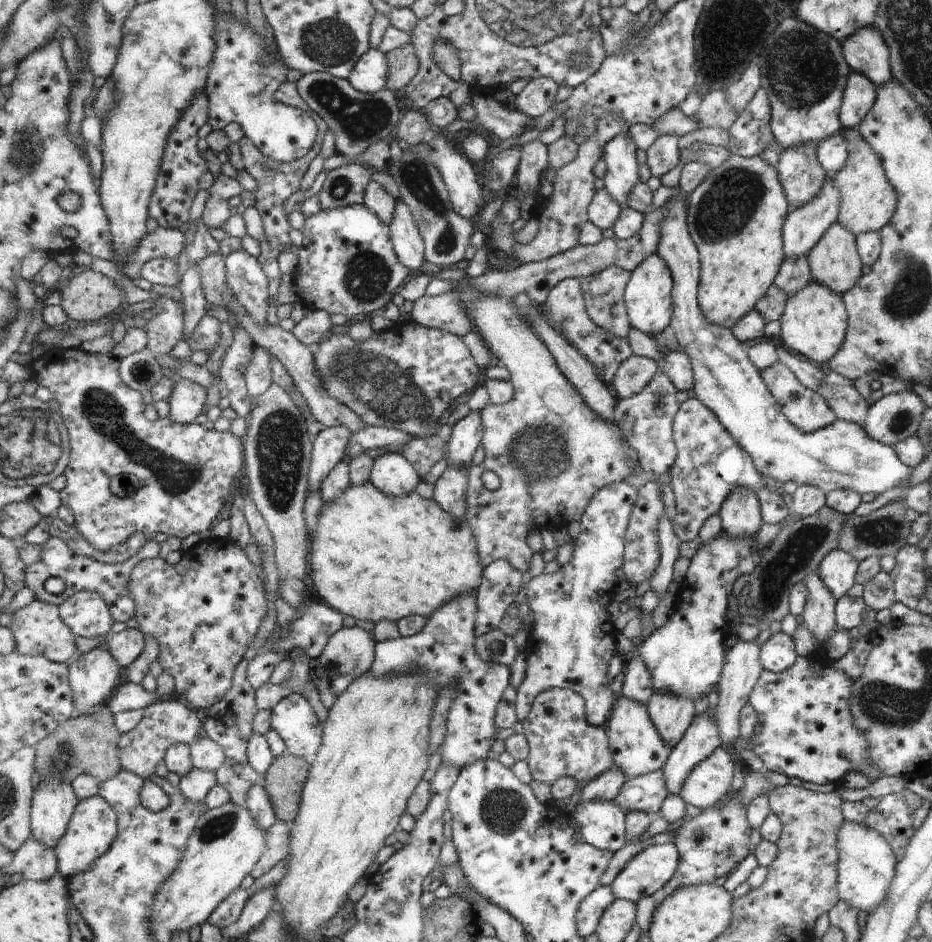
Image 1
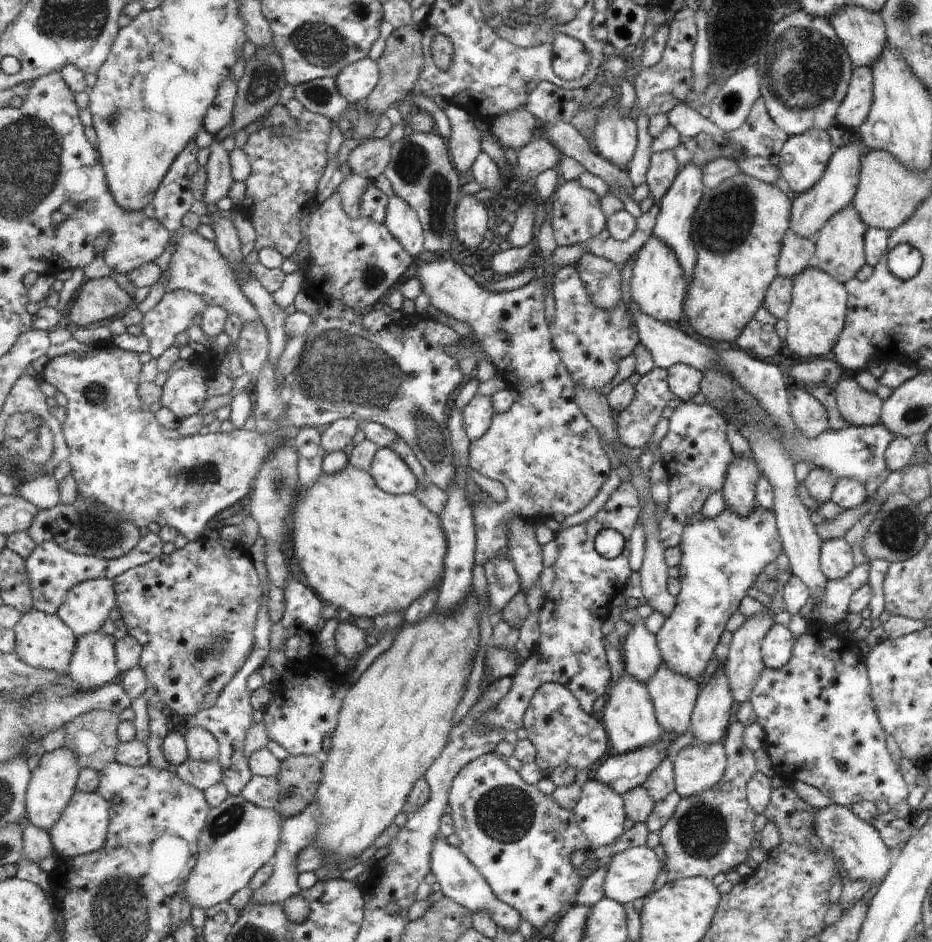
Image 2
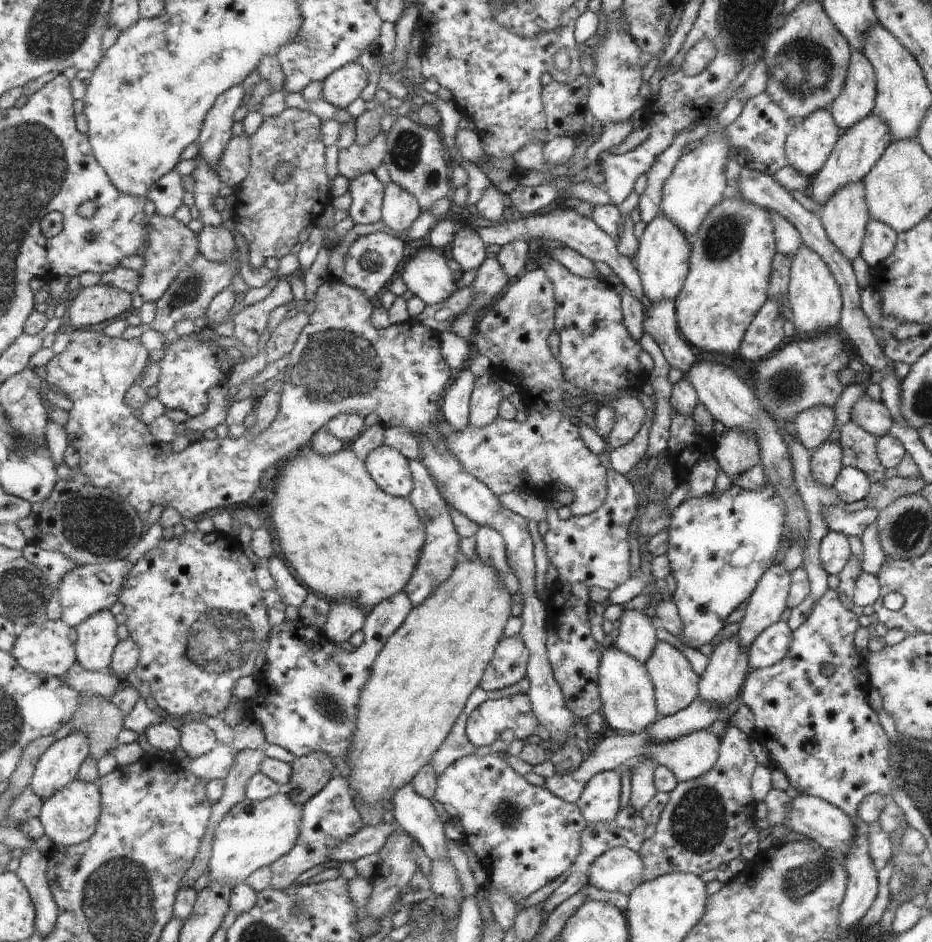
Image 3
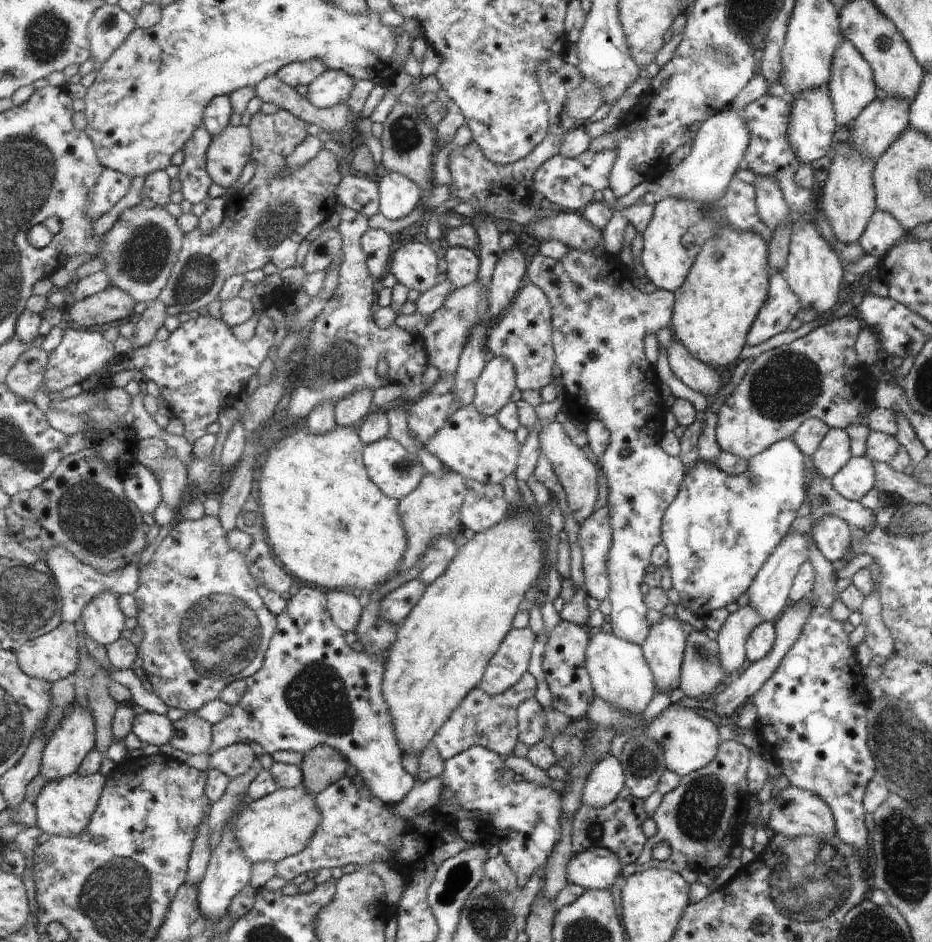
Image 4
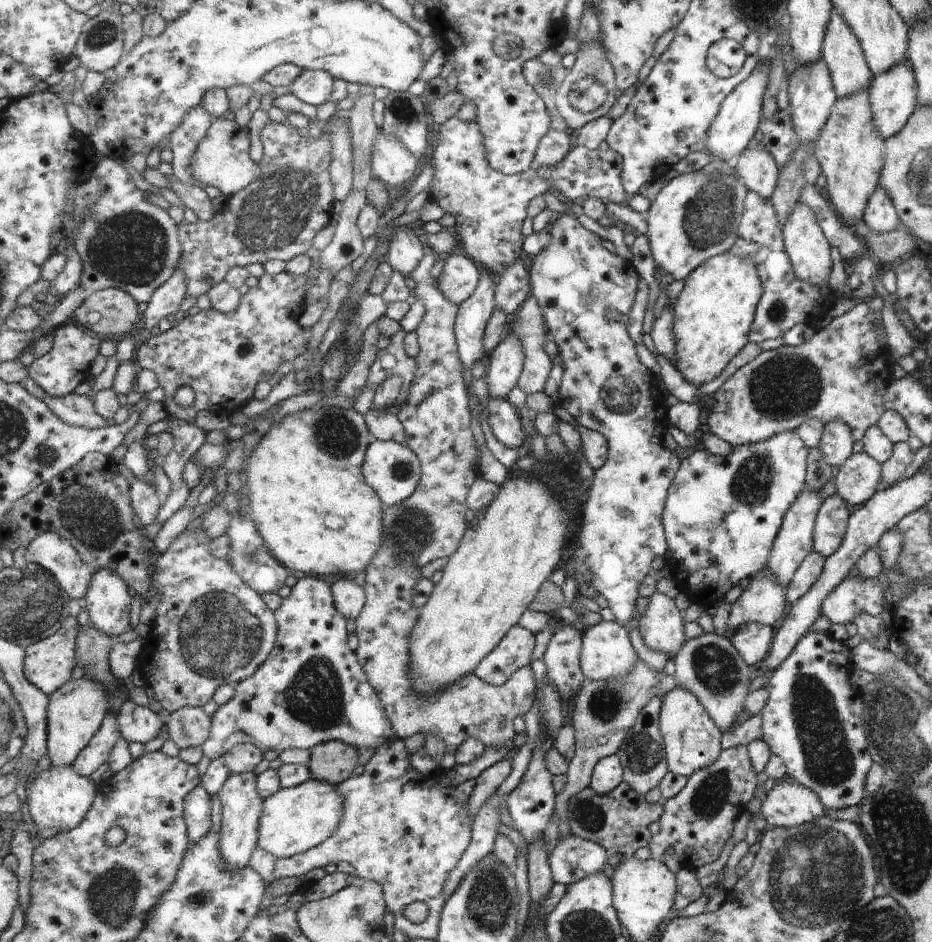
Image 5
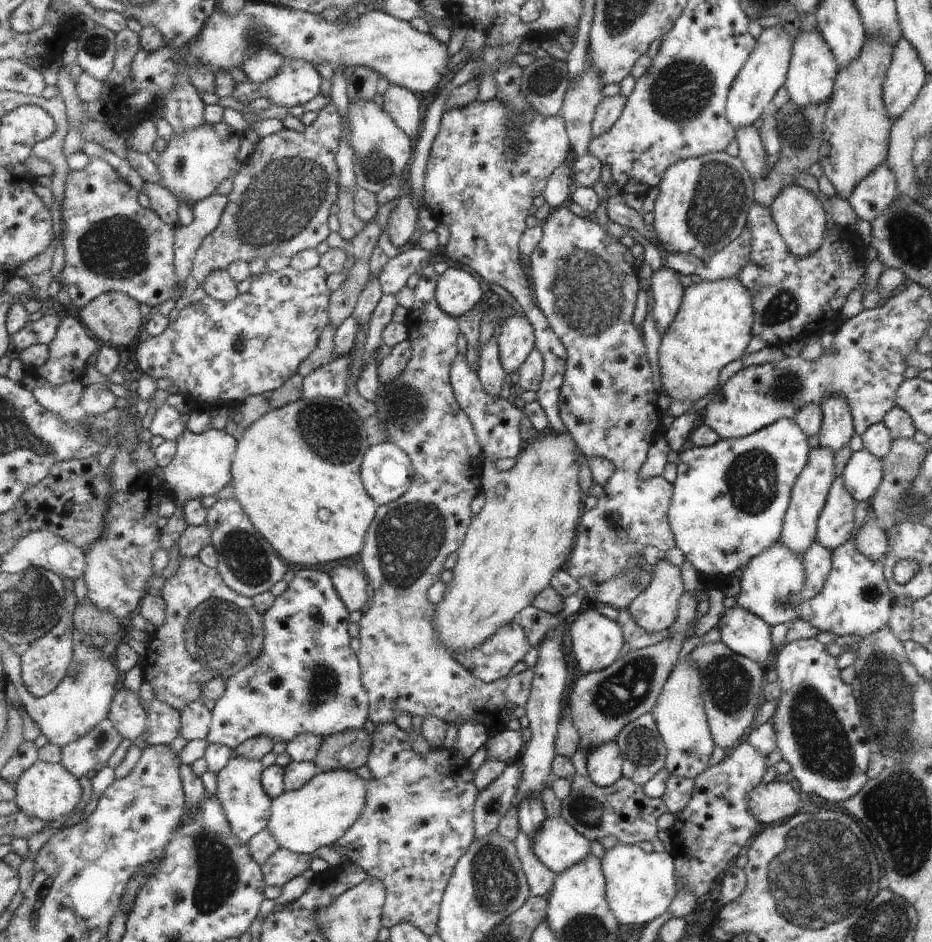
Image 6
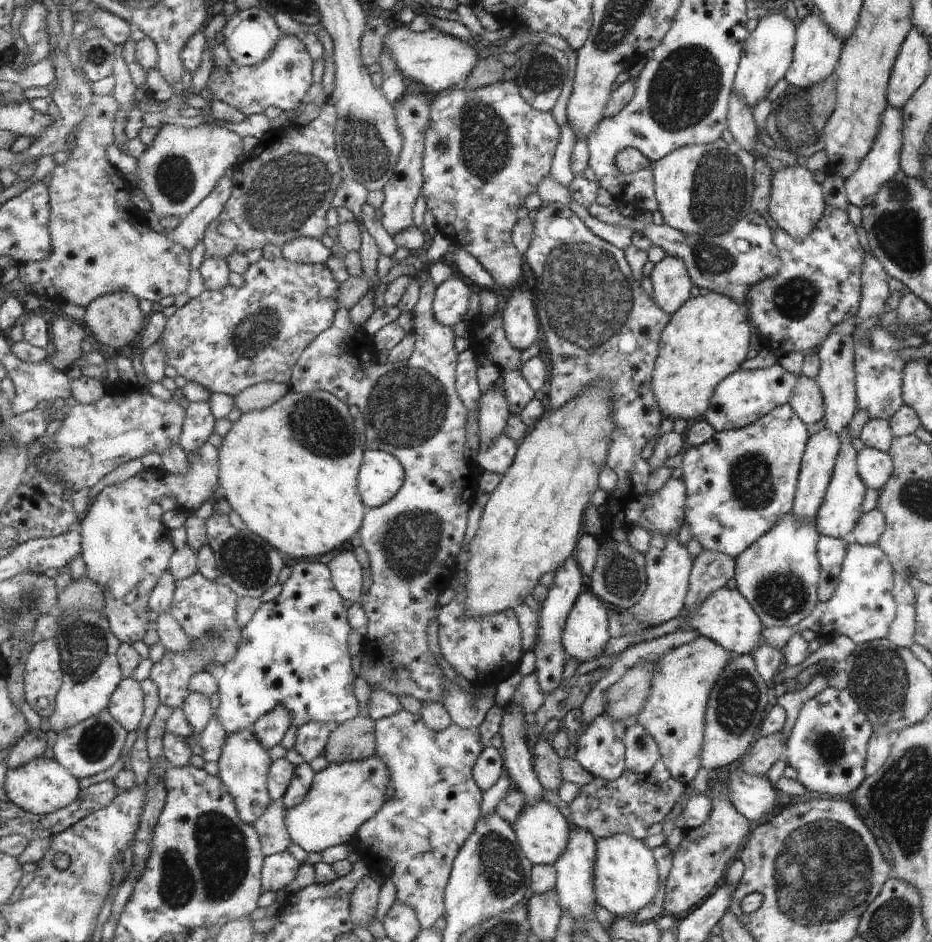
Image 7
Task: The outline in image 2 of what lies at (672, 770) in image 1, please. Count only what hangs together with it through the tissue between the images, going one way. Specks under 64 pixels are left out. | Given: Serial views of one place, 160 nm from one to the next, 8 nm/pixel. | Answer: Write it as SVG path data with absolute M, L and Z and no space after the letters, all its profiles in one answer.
M716 668L708 683L700 690L692 714L691 731L697 742L717 743L726 731L734 698L724 673Z

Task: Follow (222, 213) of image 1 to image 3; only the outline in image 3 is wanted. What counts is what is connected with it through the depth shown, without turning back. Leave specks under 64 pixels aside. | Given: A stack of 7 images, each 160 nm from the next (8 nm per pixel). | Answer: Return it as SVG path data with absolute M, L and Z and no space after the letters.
M241 85L219 94L215 106L203 120L197 147L208 163L218 172L218 164L233 136L233 121L237 110L244 102L246 92Z

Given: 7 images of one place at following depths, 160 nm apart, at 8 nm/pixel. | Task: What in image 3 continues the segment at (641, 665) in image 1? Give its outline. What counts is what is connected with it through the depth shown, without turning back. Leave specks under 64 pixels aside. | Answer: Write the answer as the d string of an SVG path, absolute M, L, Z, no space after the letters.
M625 604L621 608L623 610L619 618L619 632L614 645L645 665L660 642L657 638L657 626L649 619L648 611L643 612L635 607L625 608Z

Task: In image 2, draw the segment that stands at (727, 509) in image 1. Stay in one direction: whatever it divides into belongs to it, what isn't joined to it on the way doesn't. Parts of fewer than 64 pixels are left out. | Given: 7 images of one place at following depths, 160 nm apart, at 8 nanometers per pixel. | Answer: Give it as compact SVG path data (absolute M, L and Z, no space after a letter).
M733 455L726 466L721 494L726 508L745 516L755 510L756 480L759 475L756 464L743 455Z

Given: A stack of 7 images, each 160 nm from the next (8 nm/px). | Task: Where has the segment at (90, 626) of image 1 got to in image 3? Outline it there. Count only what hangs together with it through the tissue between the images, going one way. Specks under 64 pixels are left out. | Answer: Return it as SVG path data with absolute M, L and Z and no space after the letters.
M121 559L101 564L79 565L73 570L67 571L57 590L63 615L62 620L69 626L77 628L91 615L109 610L113 604L117 604L117 601L120 600L133 567L134 564L131 561Z

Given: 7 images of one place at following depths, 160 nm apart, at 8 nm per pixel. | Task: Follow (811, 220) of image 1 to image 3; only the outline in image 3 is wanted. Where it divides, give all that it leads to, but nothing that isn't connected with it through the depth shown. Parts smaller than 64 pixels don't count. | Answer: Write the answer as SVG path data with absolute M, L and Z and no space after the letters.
M870 113L864 116L852 127L846 128L842 135L837 137L833 150L829 153L825 164L816 172L813 180L809 182L809 194L820 206L833 194L838 188L845 184L861 181L862 178L873 168L873 165L885 147L891 142L890 132L885 123L878 119L877 115Z

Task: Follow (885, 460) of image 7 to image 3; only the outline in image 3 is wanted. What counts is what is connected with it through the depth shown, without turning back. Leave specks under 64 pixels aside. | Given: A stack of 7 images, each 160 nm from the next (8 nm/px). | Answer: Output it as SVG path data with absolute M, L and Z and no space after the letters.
M847 465L841 467L831 487L837 498L845 504L865 499L869 485L870 482L863 471Z

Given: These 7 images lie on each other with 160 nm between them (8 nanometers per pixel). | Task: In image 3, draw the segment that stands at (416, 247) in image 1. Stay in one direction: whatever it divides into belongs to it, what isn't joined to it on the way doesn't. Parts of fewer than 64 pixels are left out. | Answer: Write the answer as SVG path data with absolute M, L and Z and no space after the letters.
M392 180L386 185L382 217L385 224L397 232L397 235L405 238L411 224L421 216L421 212L422 208L416 196Z

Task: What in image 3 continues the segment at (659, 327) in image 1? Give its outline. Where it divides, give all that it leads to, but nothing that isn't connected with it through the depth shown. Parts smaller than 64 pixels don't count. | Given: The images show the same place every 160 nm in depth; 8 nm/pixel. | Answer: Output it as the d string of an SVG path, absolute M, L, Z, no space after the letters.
M664 212L659 213L648 225L639 239L636 267L642 278L646 296L653 303L665 299L676 299L684 286L690 271L692 258L692 239Z

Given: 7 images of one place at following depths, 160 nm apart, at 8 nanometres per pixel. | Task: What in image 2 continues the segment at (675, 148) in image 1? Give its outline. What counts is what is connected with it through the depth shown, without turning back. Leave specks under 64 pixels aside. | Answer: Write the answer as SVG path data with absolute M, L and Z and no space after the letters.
M673 150L655 153L651 157L646 183L649 185L653 203L660 206L662 198L675 182L678 172L679 162Z

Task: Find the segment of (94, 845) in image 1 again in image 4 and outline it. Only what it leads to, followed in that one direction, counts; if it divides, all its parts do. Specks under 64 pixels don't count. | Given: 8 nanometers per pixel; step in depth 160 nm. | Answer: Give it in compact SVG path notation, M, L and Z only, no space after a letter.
M78 772L65 777L49 781L41 791L41 794L34 802L36 808L36 826L43 829L49 835L57 835L62 837L70 837L80 835L85 828L88 827L89 821L92 819L93 813L97 810L100 803L101 795L103 794L107 777L101 772L93 776L81 776Z

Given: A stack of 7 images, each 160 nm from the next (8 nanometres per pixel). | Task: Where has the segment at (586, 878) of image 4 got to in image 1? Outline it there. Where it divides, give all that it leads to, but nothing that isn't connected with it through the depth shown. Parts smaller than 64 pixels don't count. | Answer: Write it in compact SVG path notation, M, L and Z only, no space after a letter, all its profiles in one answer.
M675 844L649 845L613 882L615 899L638 903L663 888L677 872L683 857Z

